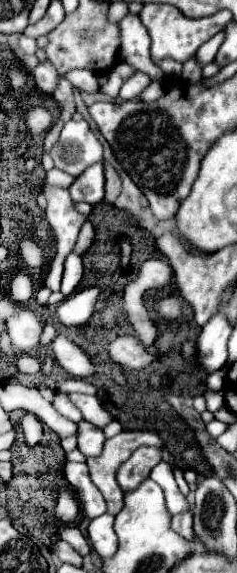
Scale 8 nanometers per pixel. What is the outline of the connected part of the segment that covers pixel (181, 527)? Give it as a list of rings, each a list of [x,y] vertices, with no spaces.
[[[187,510],[187,512],[179,514],[179,516],[175,516],[173,522],[171,522],[171,526],[173,526],[173,530],[175,530],[177,534],[181,534],[183,538],[187,538],[187,540],[195,538],[195,534],[193,534],[193,518],[191,518],[191,510]]]

